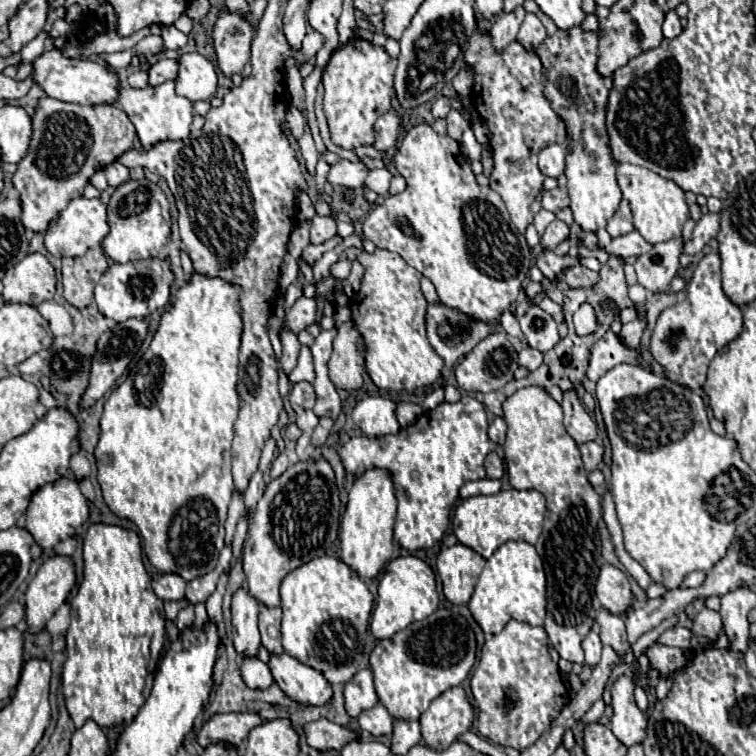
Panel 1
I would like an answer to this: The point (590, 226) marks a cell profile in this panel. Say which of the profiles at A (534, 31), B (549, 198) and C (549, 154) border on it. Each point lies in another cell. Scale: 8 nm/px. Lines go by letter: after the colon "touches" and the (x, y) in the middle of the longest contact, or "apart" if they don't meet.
A: touches (541, 43)
B: touches (568, 197)
C: touches (565, 162)

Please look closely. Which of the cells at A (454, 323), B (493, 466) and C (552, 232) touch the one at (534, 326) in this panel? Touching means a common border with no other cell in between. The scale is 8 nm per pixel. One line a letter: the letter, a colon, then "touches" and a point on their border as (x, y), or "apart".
A: apart
B: apart
C: apart

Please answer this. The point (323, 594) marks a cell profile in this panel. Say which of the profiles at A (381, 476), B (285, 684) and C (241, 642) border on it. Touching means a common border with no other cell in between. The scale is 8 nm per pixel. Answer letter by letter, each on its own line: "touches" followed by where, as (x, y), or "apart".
A: touches (350, 568)
B: touches (302, 662)
C: apart

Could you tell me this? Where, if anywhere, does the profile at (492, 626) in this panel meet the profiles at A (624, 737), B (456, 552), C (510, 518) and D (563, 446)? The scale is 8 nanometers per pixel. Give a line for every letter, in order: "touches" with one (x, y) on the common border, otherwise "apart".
A: apart
B: touches (476, 582)
C: touches (509, 540)
D: touches (545, 582)

